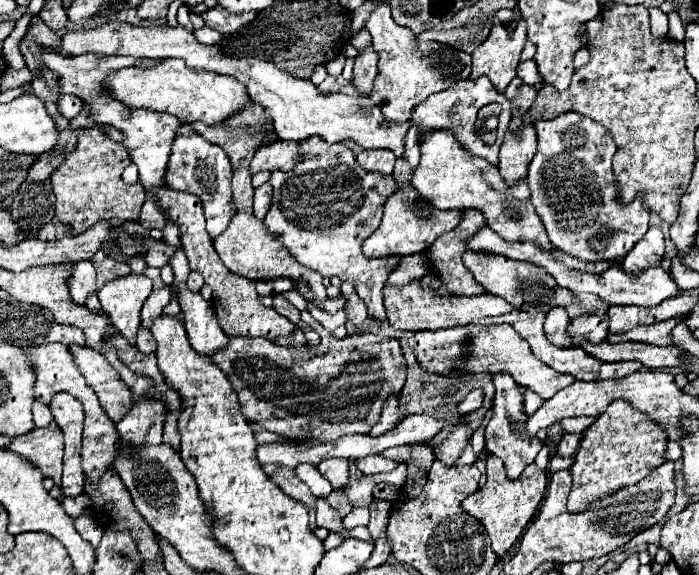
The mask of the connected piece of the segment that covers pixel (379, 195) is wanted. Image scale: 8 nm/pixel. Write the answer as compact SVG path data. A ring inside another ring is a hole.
M319 138L303 140L301 150L307 152L307 158L299 162L289 174L285 172L273 172L271 176L271 186L273 186L273 206L269 214L265 216L265 224L269 232L281 238L281 242L289 248L289 252L305 266L317 270L321 276L339 276L341 280L353 282L357 294L367 302L369 308L369 318L373 320L385 320L385 308L383 308L383 286L389 278L389 274L395 270L399 258L395 256L385 256L385 258L367 258L361 252L363 242L379 228L381 216L383 216L383 204L385 200L397 190L397 182L393 176L377 176L377 172L365 172L351 148L345 144L325 144Z

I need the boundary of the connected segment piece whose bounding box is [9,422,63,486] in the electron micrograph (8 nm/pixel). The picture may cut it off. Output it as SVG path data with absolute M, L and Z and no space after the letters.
M57 422L47 428L35 428L33 432L19 436L11 442L9 450L25 456L45 478L53 478L55 486L61 486L61 462L63 462L63 432Z

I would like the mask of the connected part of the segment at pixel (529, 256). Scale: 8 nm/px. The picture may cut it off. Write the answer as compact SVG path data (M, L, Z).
M483 226L475 236L471 236L469 242L467 242L467 248L473 250L473 252L491 252L491 254L501 254L501 256L513 258L513 260L531 262L535 266L545 268L545 272L549 272L561 288L569 288L575 294L581 294L581 292L597 294L607 304L619 304L619 306L655 306L655 304L661 304L661 300L667 300L667 298L675 296L677 292L681 292L677 288L677 284L673 282L673 278L661 266L649 268L641 276L631 276L627 272L621 272L619 266L613 266L613 268L609 268L609 270L605 270L601 274L589 274L589 272L581 272L581 270L565 266L563 262L555 260L549 250L537 248L537 244L529 244L529 242L525 242L525 244L511 244L511 242L503 240L501 236L497 236L497 232L493 232L489 226Z

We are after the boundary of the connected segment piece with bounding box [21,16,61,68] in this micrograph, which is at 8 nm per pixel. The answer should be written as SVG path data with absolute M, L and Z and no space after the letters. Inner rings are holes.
M35 16L27 36L21 42L21 54L23 54L25 62L31 64L31 68L35 68L41 62L41 52L45 52L45 48L59 48L59 44L61 44L61 36L57 36L53 30L49 30Z

